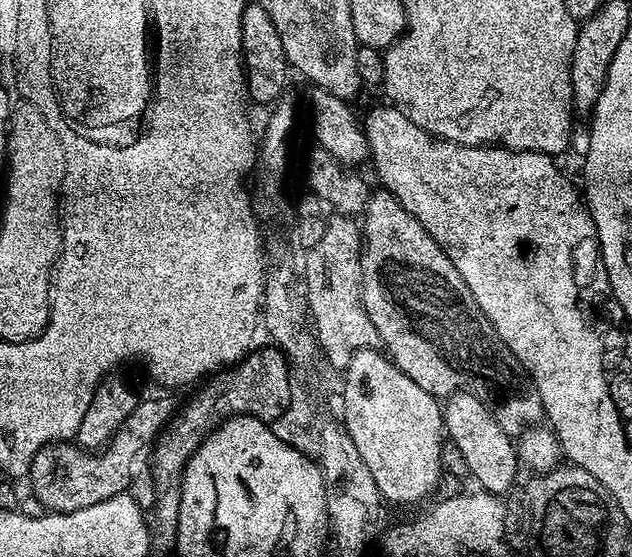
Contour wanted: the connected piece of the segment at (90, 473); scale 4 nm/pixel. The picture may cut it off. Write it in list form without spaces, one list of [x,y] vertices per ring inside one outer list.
[[[73,441],[47,443],[37,451],[27,476],[31,494],[39,499],[49,513],[75,513],[87,505],[99,505],[117,495],[113,475],[105,472],[100,454],[83,453]]]

